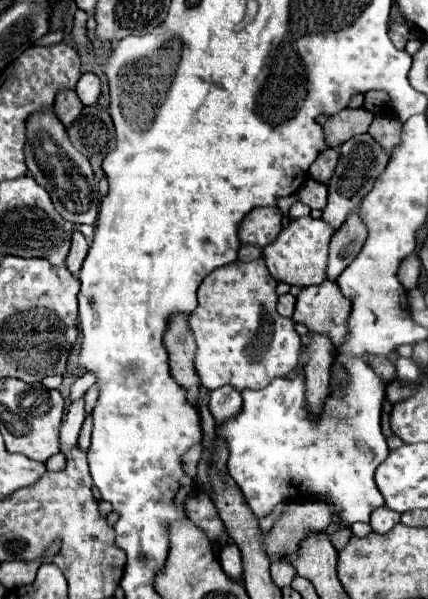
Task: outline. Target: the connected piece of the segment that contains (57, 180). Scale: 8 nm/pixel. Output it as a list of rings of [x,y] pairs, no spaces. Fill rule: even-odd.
[[[53,108],[31,114],[27,120],[27,142],[25,142],[27,170],[37,184],[47,188],[55,210],[73,224],[95,224],[99,210],[99,194],[93,180],[89,160],[71,144],[65,126],[55,116]]]

